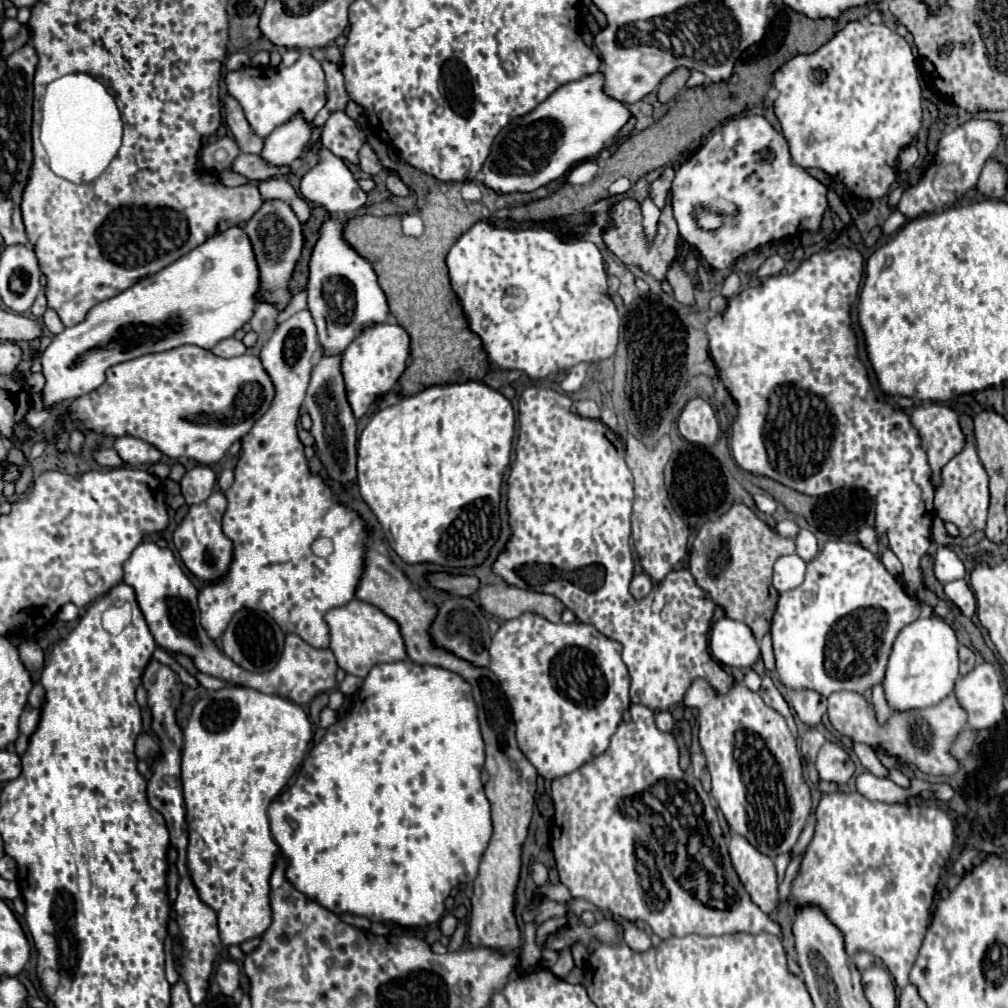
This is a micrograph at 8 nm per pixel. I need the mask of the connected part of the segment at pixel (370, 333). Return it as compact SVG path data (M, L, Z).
M377 323L367 327L353 343L345 349L343 355L343 377L347 385L347 399L355 413L355 417L363 417L381 399L387 391L391 391L407 367L409 359L409 335L397 323Z

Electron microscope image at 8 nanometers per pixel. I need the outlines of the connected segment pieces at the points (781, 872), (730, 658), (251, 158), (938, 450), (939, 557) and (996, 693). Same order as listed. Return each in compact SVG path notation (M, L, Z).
M789 852L786 854L778 855L774 861L779 884L783 881L785 877L786 869L791 862L791 858L791 852Z
M727 617L711 625L709 651L715 661L729 667L753 667L761 655L751 629Z
M239 153L237 159L231 163L231 169L235 173L247 177L249 181L277 177L277 175L283 175L289 171L289 167L273 167L273 165L265 163L259 155L247 155L247 153Z
M925 403L925 405L917 405L911 411L909 419L919 433L923 451L927 453L927 463L931 467L931 483L933 483L933 487L939 487L941 485L941 469L945 467L945 463L949 463L949 459L953 459L953 455L961 453L965 447L965 433L959 425L959 415L951 407L945 407L939 403Z
M937 547L933 551L933 573L941 583L947 583L947 581L963 579L965 567L955 551L951 551L949 547Z
M981 663L955 683L955 697L967 711L967 727L989 729L1003 719L1003 687L991 663Z

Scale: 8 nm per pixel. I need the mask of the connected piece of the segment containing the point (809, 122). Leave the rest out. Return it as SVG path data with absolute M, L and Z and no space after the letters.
M865 19L847 23L845 29L839 31L839 33L837 33L829 43L825 43L819 51L815 51L815 53L811 53L811 55L797 55L797 57L793 57L791 61L787 61L787 63L775 73L773 85L775 85L775 89L781 91L779 97L777 97L777 101L775 101L775 115L777 115L779 121L781 121L783 135L785 135L785 139L787 139L787 143L789 143L789 149L791 149L793 163L797 163L797 165L801 165L801 167L805 167L805 169L807 169L807 167L823 169L825 173L829 173L829 175L833 175L833 177L837 175L839 181L841 181L849 191L853 191L853 193L859 195L859 197L867 197L867 199L879 199L879 197L883 197L883 195L889 191L891 183L895 181L895 165L897 165L897 155L899 155L899 151L901 151L903 147L907 147L907 145L915 139L915 135L917 135L917 131L919 131L919 127L921 127L921 85L919 85L919 79L917 79L917 77L919 77L919 67L917 67L917 59L915 59L915 55L913 55L913 51L911 51L911 47L909 47L909 43L907 43L897 31L885 27L883 23L873 25L873 23L865 21Z

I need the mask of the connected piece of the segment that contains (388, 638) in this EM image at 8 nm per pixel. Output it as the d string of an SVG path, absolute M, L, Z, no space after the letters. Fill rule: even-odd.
M353 599L343 607L331 609L325 615L325 619L331 629L331 651L337 659L337 665L345 673L365 679L371 667L377 663L395 663L395 661L407 659L407 651L405 651L399 625L375 605Z

